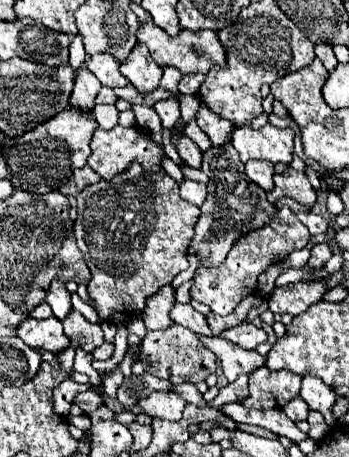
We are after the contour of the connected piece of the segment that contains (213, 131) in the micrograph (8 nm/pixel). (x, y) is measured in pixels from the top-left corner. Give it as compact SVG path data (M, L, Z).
M203 104L199 108L195 120L197 120L199 128L209 136L213 146L223 146L225 142L231 140L231 132L233 132L231 122L227 122L225 118L219 118L219 114L211 114L211 110L207 110Z

